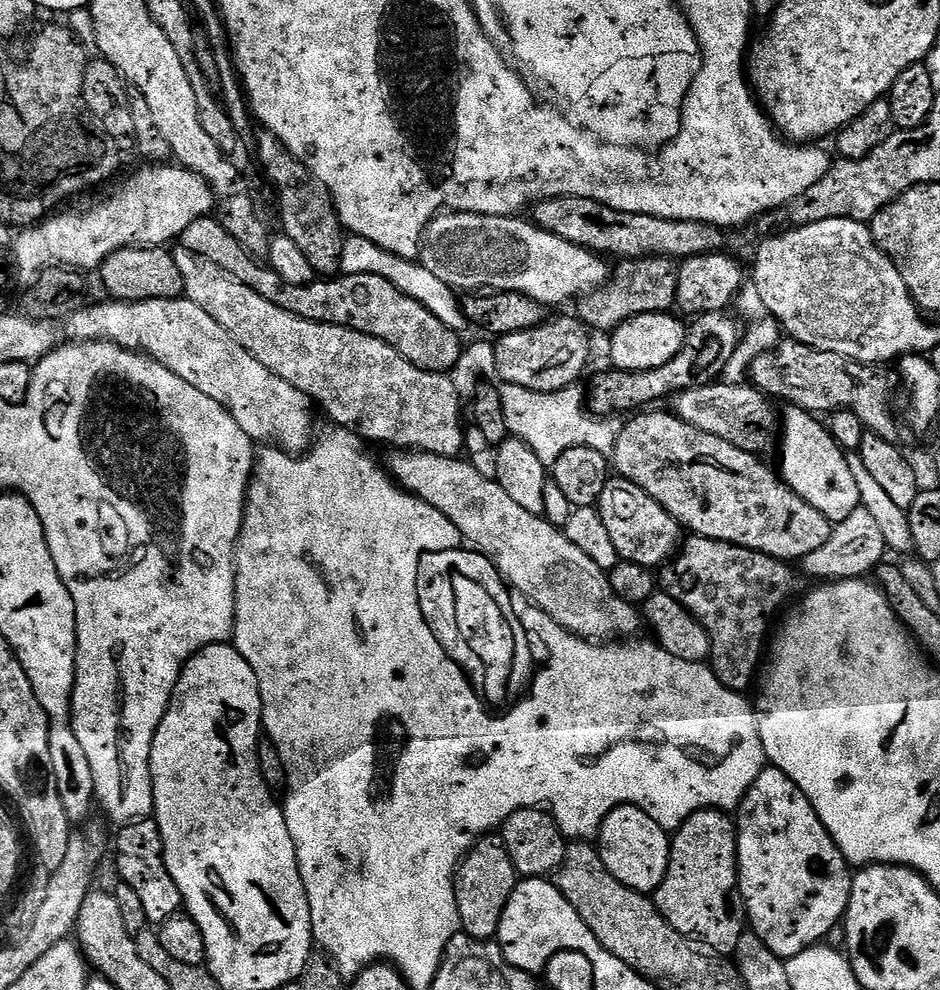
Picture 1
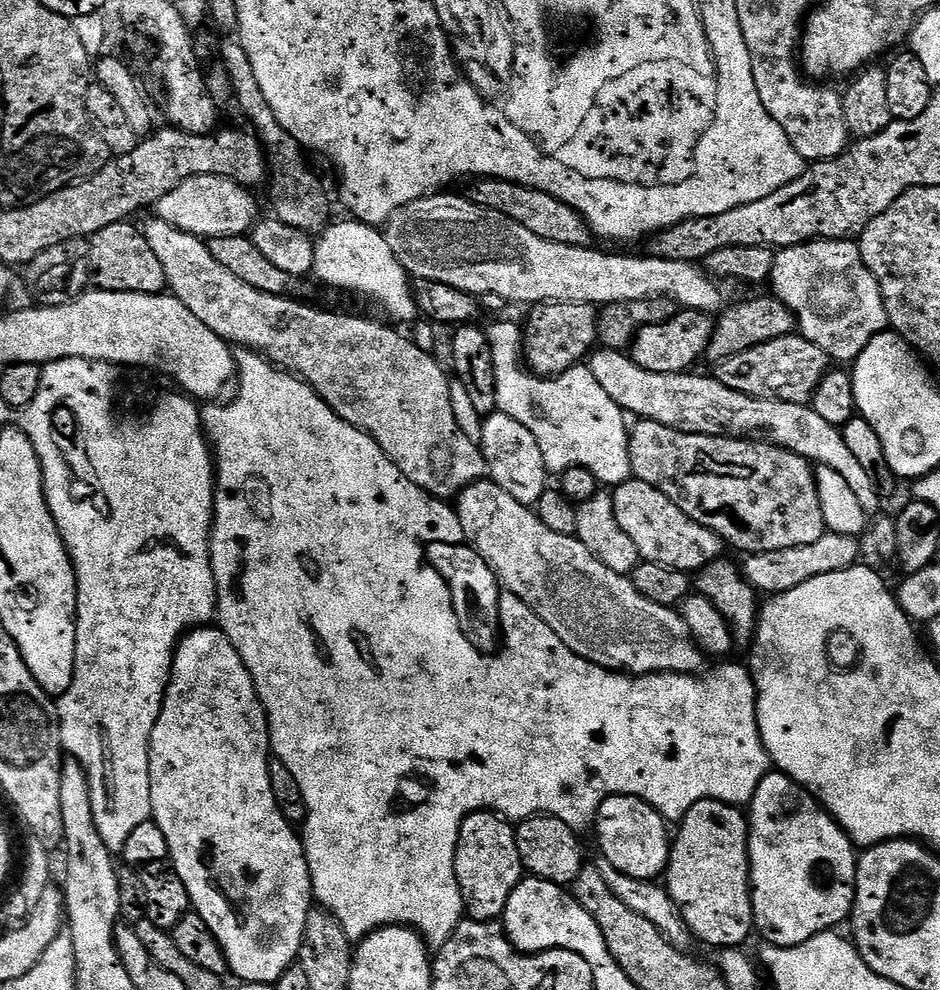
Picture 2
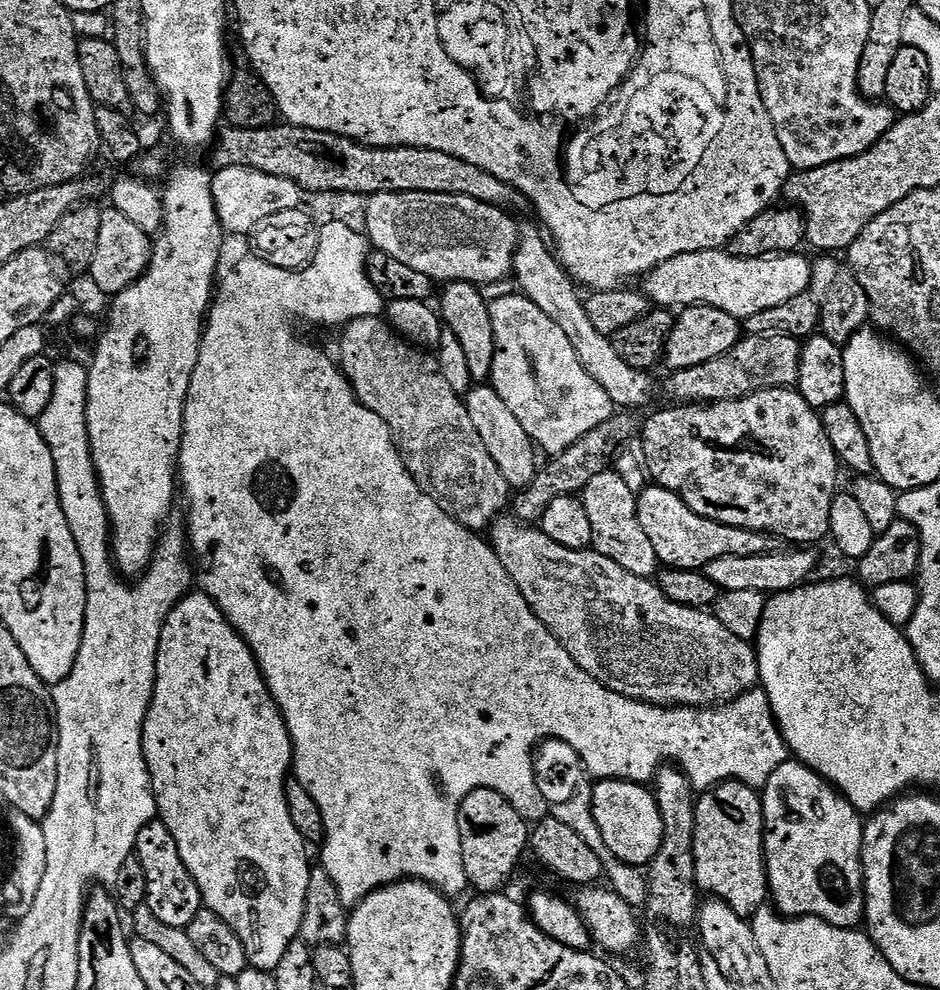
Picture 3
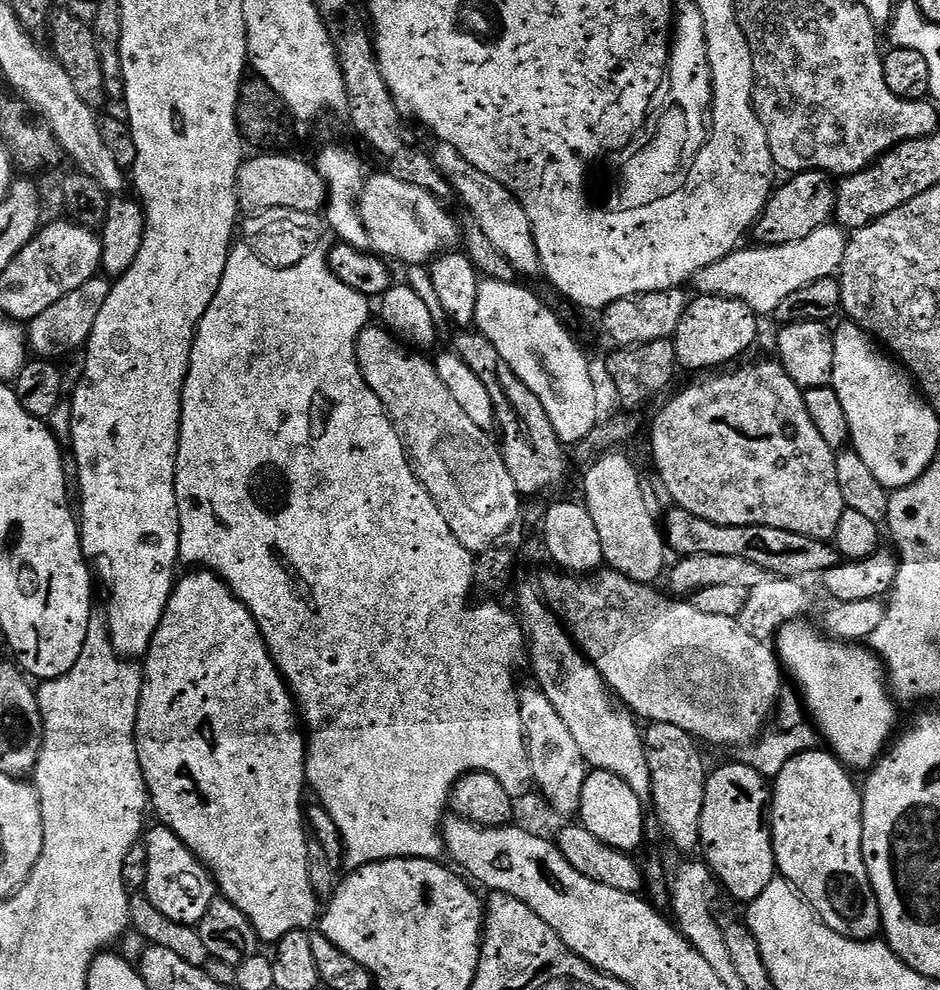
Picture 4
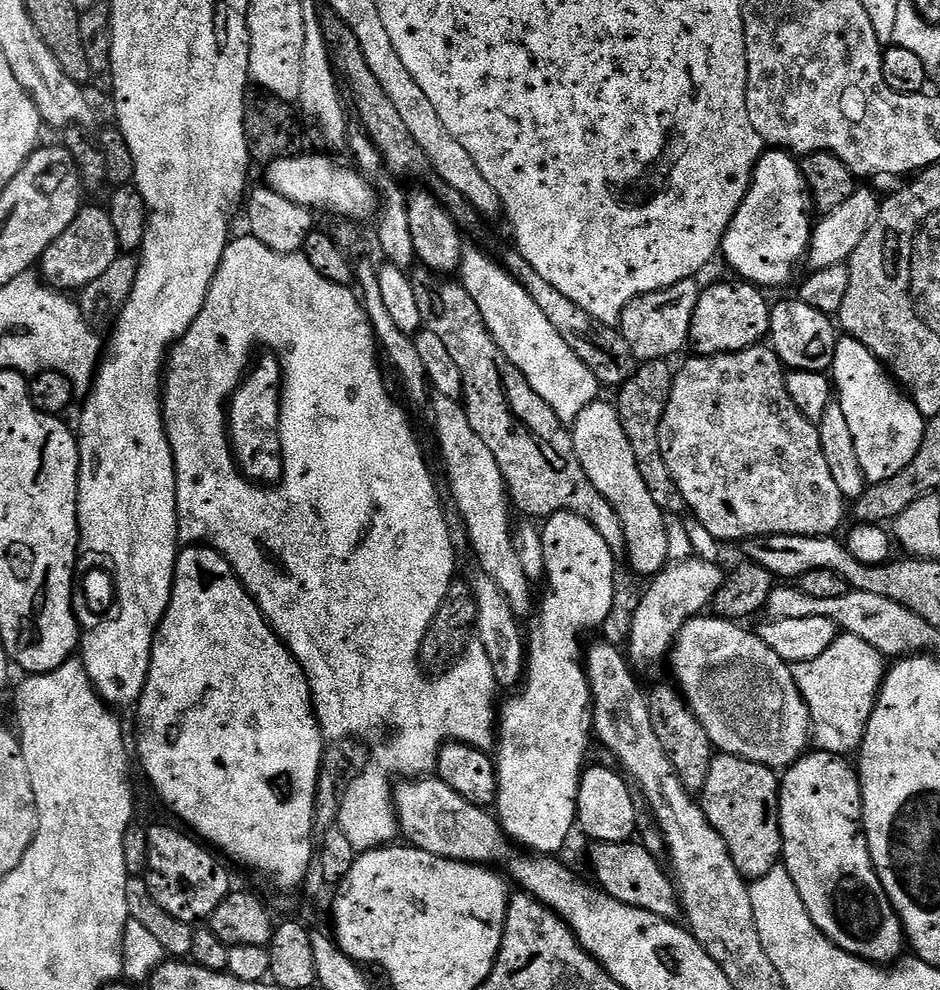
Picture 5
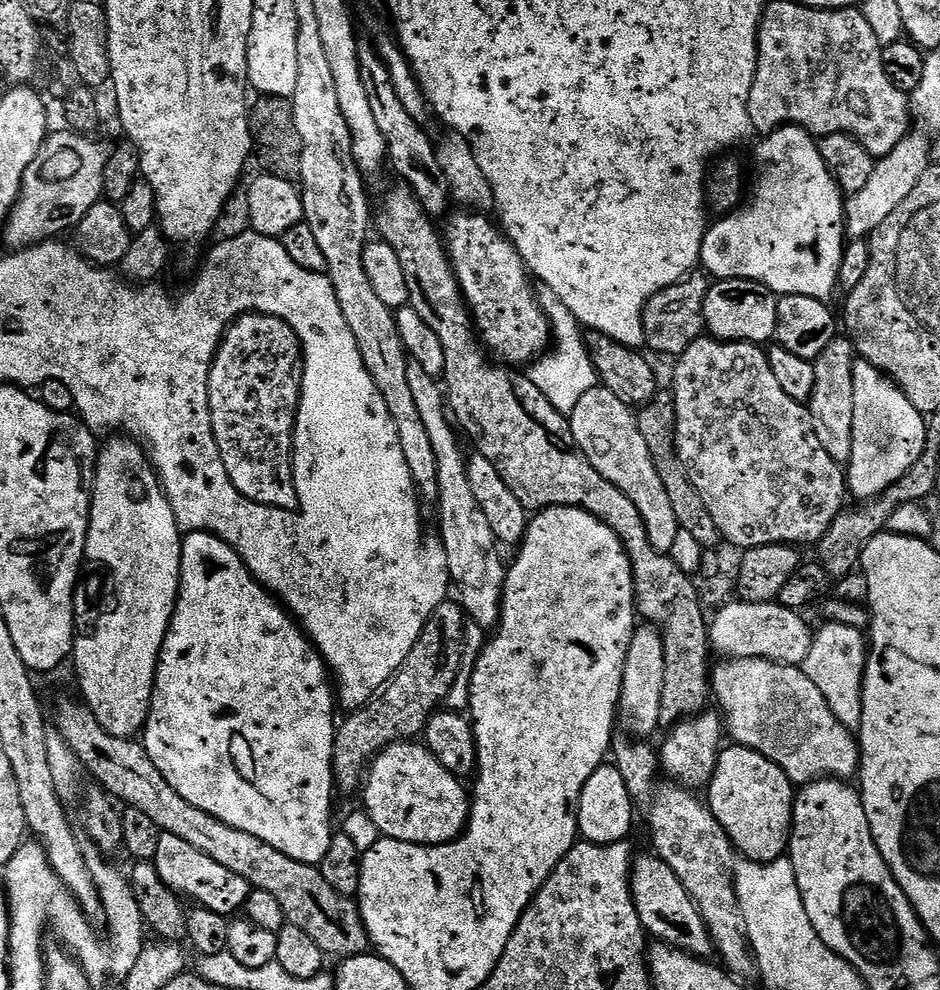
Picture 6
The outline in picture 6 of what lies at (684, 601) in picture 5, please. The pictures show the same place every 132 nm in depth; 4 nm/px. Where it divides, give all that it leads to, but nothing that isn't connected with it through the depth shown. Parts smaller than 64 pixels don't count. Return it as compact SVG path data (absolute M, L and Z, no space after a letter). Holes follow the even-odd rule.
M651 622L641 623L634 638L630 638L630 650L626 652L626 670L622 674L622 694L618 705L622 726L627 735L633 738L652 738L648 736L661 731L662 682L665 671L666 658L662 652L659 627Z

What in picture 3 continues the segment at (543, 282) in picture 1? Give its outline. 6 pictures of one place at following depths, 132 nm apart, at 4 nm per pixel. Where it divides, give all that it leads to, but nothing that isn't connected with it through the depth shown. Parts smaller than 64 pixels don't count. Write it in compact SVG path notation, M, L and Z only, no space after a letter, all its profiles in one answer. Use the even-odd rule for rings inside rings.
M377 192L371 197L372 232L370 244L377 252L398 258L410 270L419 270L433 282L461 280L477 286L496 284L503 276L513 275L512 263L520 241L518 224L511 220L505 209L495 208L486 202L474 202L474 198L450 194L426 194L425 192ZM719 248L678 254L678 258L662 262L662 266L643 277L642 291L660 310L683 310L705 304L747 322L754 314L782 306L782 302L790 302L790 298L803 296L811 289L813 261L800 255L742 258Z

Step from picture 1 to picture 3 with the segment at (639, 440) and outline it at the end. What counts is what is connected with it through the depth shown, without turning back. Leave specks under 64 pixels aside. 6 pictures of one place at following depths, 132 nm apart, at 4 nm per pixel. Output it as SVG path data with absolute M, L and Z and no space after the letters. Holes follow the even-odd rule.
M764 388L761 392L755 392L749 396L743 396L737 400L720 400L711 406L701 406L695 402L687 406L668 406L661 412L656 412L644 424L644 452L642 451L642 463L647 475L652 476L659 487L676 492L694 514L702 514L702 518L710 518L719 524L726 526L738 526L742 530L754 530L755 532L768 532L772 536L781 536L784 541L792 546L816 546L820 539L830 533L830 506L838 494L836 479L842 473L842 465L834 454L834 446L830 446L830 438L826 438L826 430L820 421L820 412L811 408L802 398L799 391L792 388Z

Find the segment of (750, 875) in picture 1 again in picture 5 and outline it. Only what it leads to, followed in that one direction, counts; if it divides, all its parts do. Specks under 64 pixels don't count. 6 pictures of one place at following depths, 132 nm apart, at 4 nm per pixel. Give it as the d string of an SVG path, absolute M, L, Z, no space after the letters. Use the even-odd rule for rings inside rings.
M819 750L809 751L795 760L783 773L780 780L780 837L782 838L782 867L794 878L794 886L798 886L798 894L802 894L802 902L818 930L830 942L834 942L842 950L854 954L863 960L869 960L877 966L891 966L901 959L906 952L906 937L904 927L896 913L896 907L890 902L882 882L878 878L876 868L872 864L872 855L868 849L868 839L864 836L864 806L860 795L860 778L855 767L848 765L849 761L843 756L835 756Z

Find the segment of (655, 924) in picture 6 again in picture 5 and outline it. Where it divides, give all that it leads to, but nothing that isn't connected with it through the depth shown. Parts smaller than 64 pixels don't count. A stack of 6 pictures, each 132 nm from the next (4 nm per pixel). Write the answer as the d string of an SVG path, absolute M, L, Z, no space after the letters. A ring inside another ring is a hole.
M596 842L591 845L588 860L592 863L595 883L606 894L626 902L626 906L638 906L638 910L650 910L658 918L679 921L682 916L678 889L673 877L657 857L650 855L640 842ZM664 867L664 868L663 868ZM665 872L665 873L664 873Z

